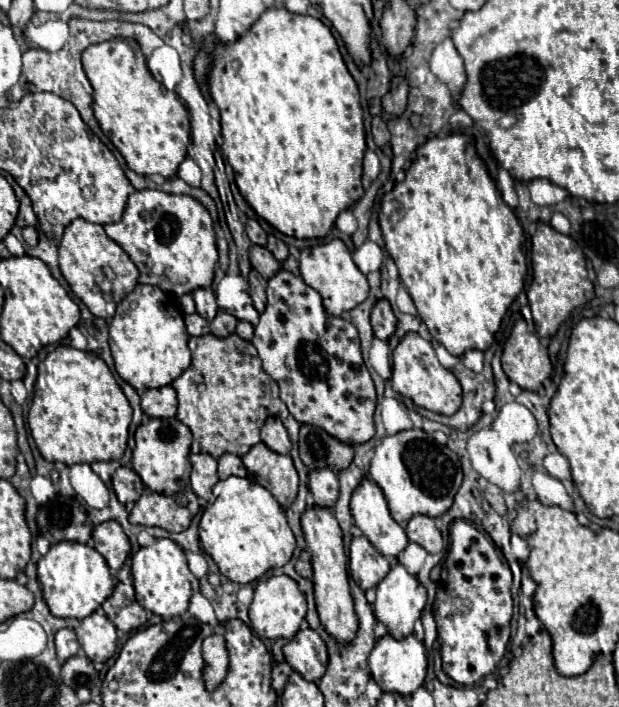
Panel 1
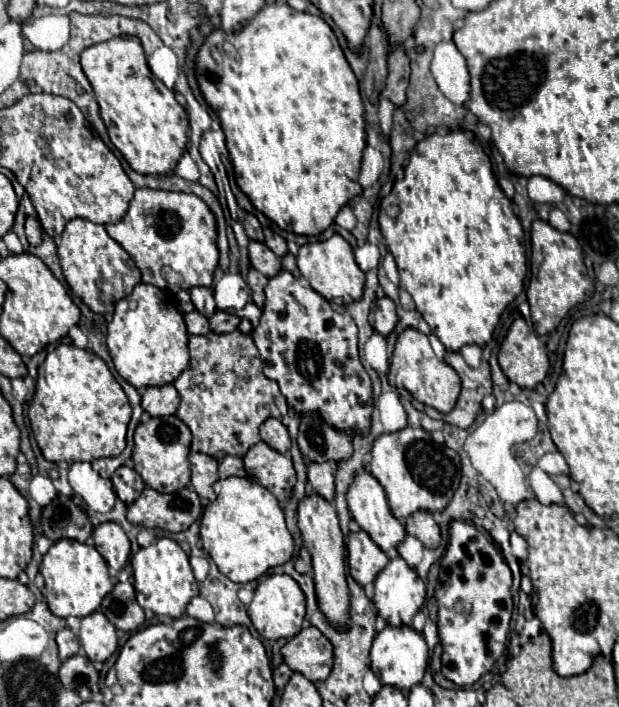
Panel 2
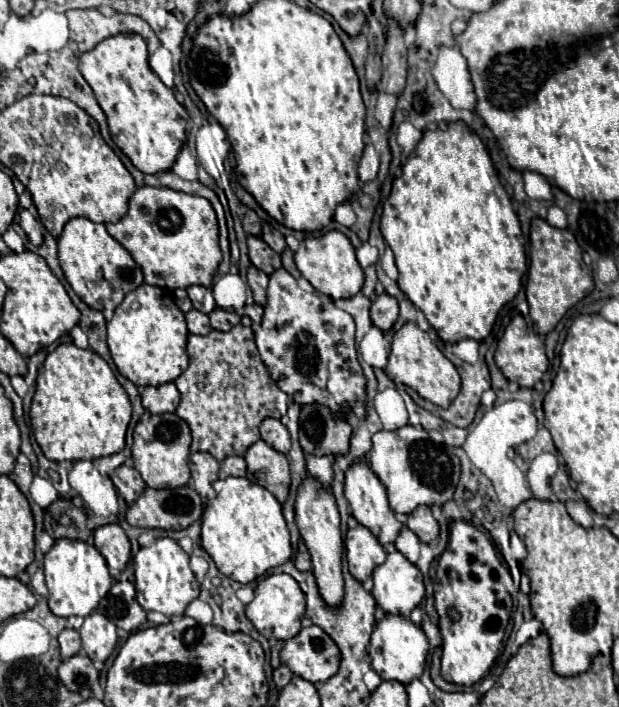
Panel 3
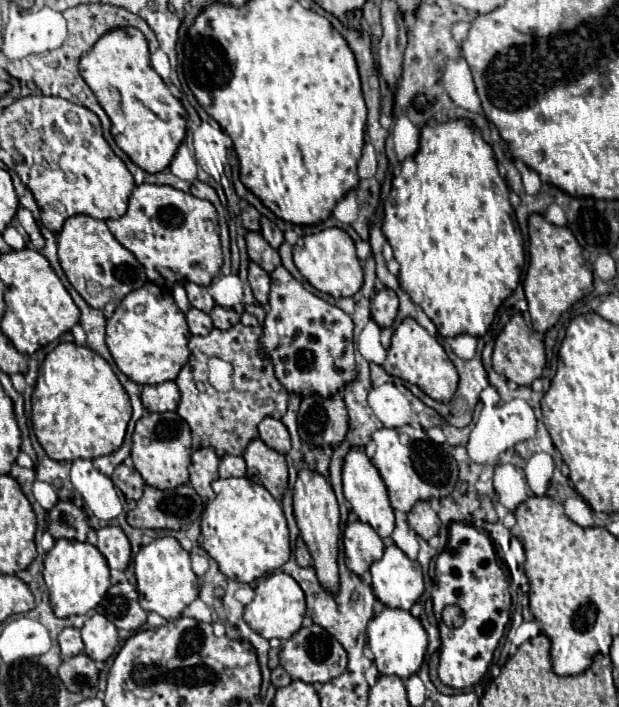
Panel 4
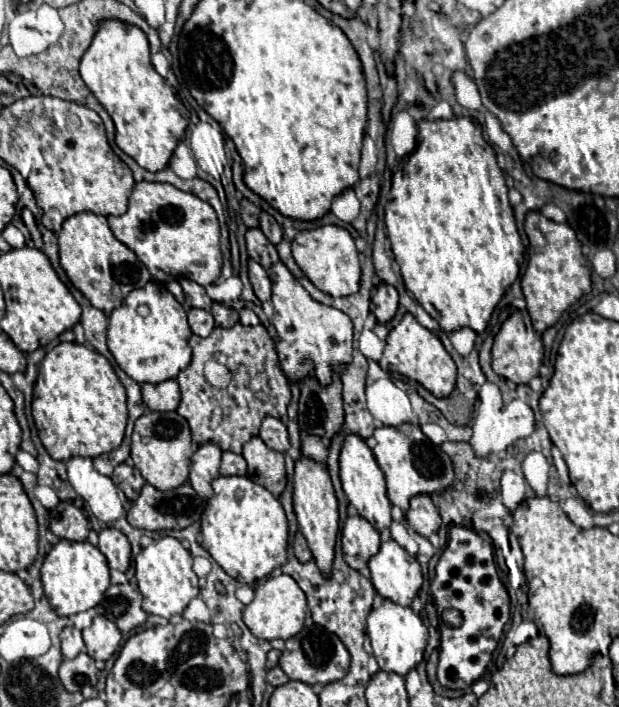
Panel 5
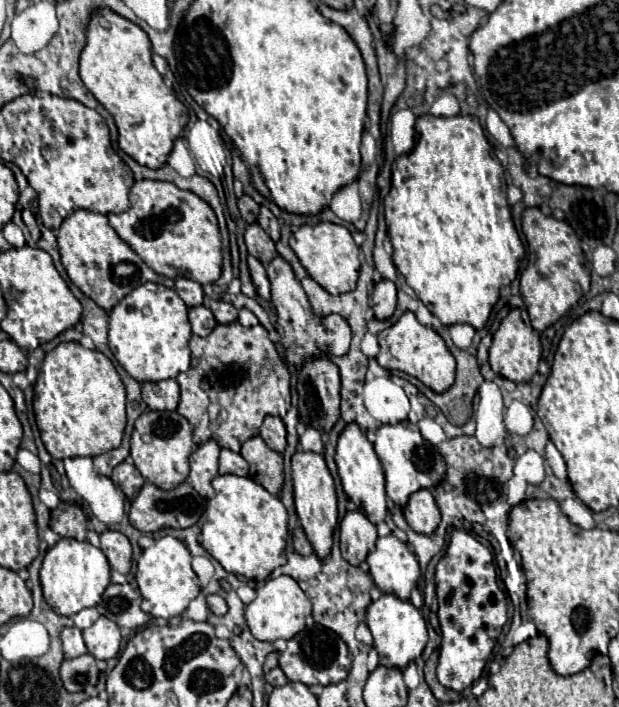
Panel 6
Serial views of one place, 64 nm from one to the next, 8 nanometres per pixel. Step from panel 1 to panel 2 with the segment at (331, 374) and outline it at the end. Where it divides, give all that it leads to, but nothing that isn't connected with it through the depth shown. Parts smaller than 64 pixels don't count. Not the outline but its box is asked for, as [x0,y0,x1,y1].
[252,270,374,436]

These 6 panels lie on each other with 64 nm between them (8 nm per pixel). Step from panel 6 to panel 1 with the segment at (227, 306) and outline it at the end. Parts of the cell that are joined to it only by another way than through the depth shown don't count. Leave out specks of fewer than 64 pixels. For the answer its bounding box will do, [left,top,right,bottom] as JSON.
[210,310,238,338]

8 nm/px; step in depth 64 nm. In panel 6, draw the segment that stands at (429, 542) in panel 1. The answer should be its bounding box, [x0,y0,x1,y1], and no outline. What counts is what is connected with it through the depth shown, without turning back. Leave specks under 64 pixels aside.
[404,490,440,534]

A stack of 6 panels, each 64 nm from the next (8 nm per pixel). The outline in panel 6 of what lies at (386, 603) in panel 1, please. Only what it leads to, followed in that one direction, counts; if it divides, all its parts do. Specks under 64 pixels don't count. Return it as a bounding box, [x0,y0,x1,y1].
[366,534,420,600]

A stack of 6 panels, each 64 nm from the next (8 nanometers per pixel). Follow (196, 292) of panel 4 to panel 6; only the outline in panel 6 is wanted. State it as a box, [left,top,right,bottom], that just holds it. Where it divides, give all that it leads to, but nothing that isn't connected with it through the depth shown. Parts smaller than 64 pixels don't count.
[174,276,204,308]

